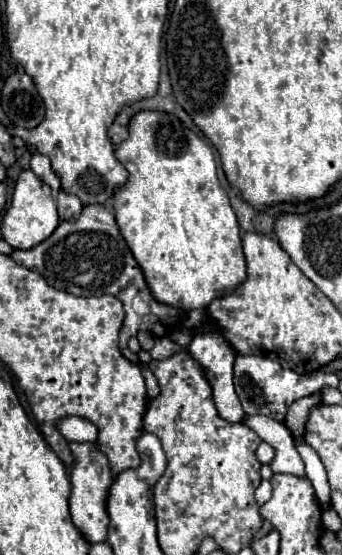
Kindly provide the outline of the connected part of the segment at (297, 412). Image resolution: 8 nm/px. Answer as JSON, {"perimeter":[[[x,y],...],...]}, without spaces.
{"perimeter":[[[313,394],[313,396],[305,396],[301,400],[295,400],[291,406],[289,406],[289,412],[287,412],[287,426],[291,428],[291,432],[299,432],[299,436],[303,438],[305,434],[305,422],[307,422],[307,416],[309,416],[309,410],[313,406],[317,406],[321,402],[319,394]]]}

